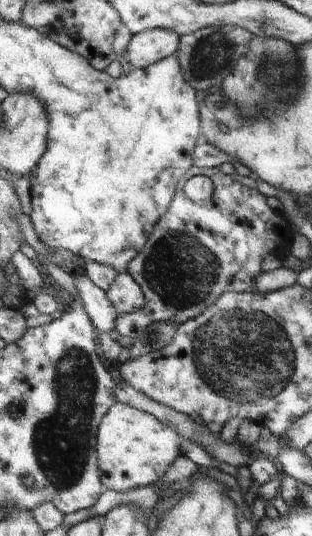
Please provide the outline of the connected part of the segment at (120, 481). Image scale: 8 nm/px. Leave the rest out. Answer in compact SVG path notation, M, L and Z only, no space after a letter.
M116 403L108 415L102 419L100 429L98 429L98 453L100 453L100 467L102 467L102 483L108 489L114 491L128 491L138 485L150 485L154 479L162 479L168 471L168 467L182 455L182 433L166 423L162 423L156 415L144 413L128 403Z

